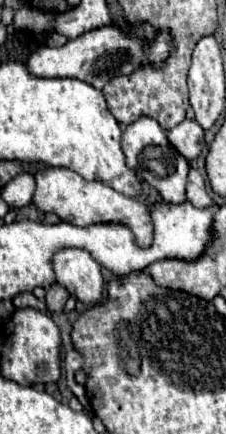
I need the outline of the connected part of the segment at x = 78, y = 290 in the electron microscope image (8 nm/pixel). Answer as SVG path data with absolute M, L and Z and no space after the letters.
M63 249L53 255L57 283L77 301L97 303L103 297L103 275L99 263L83 249Z

